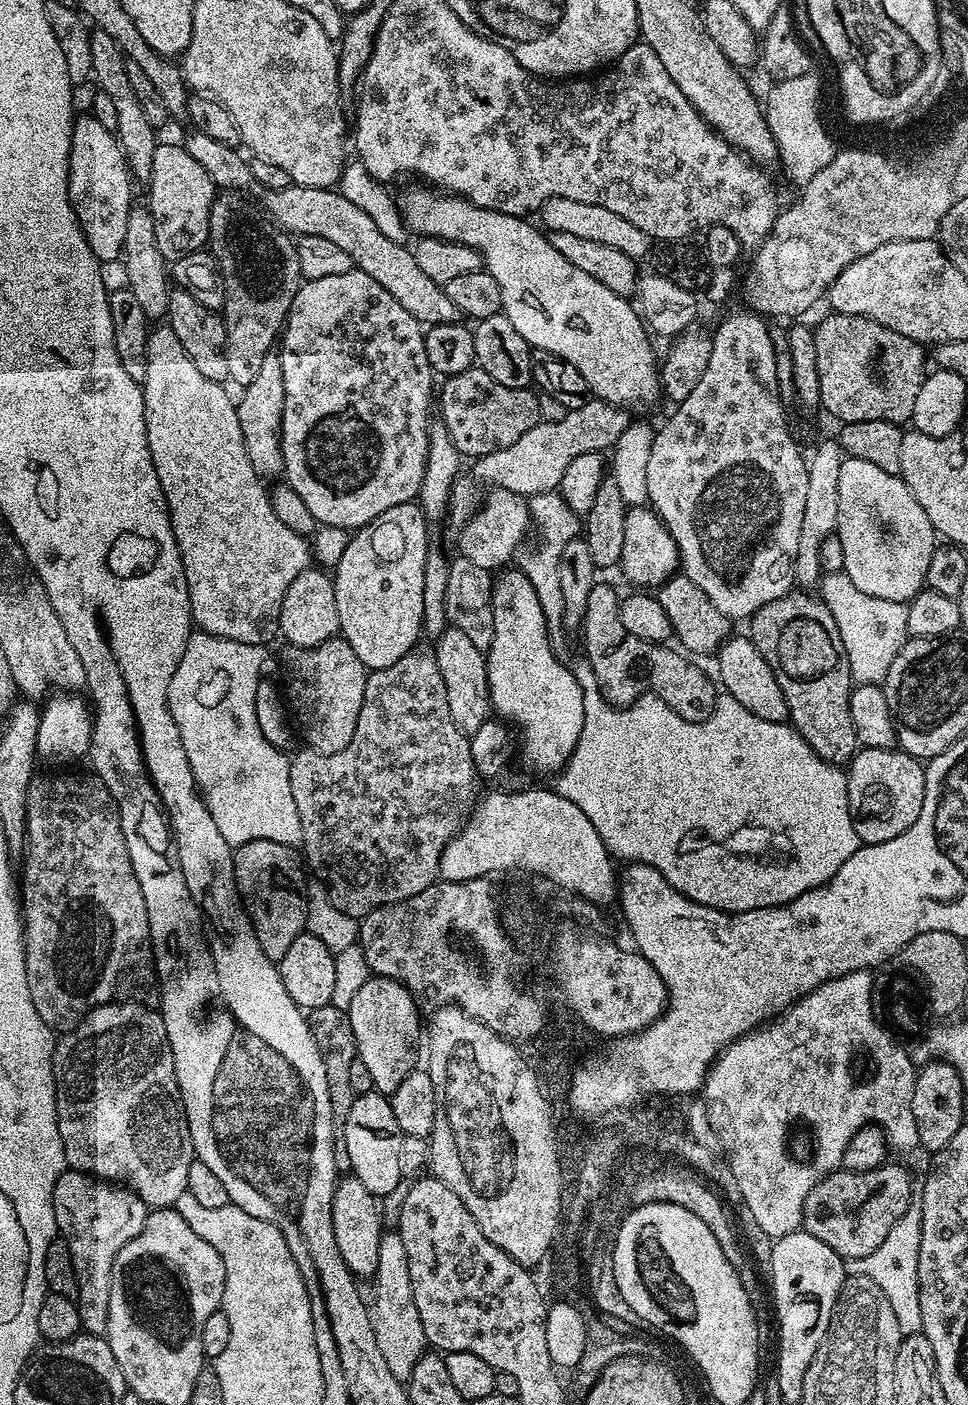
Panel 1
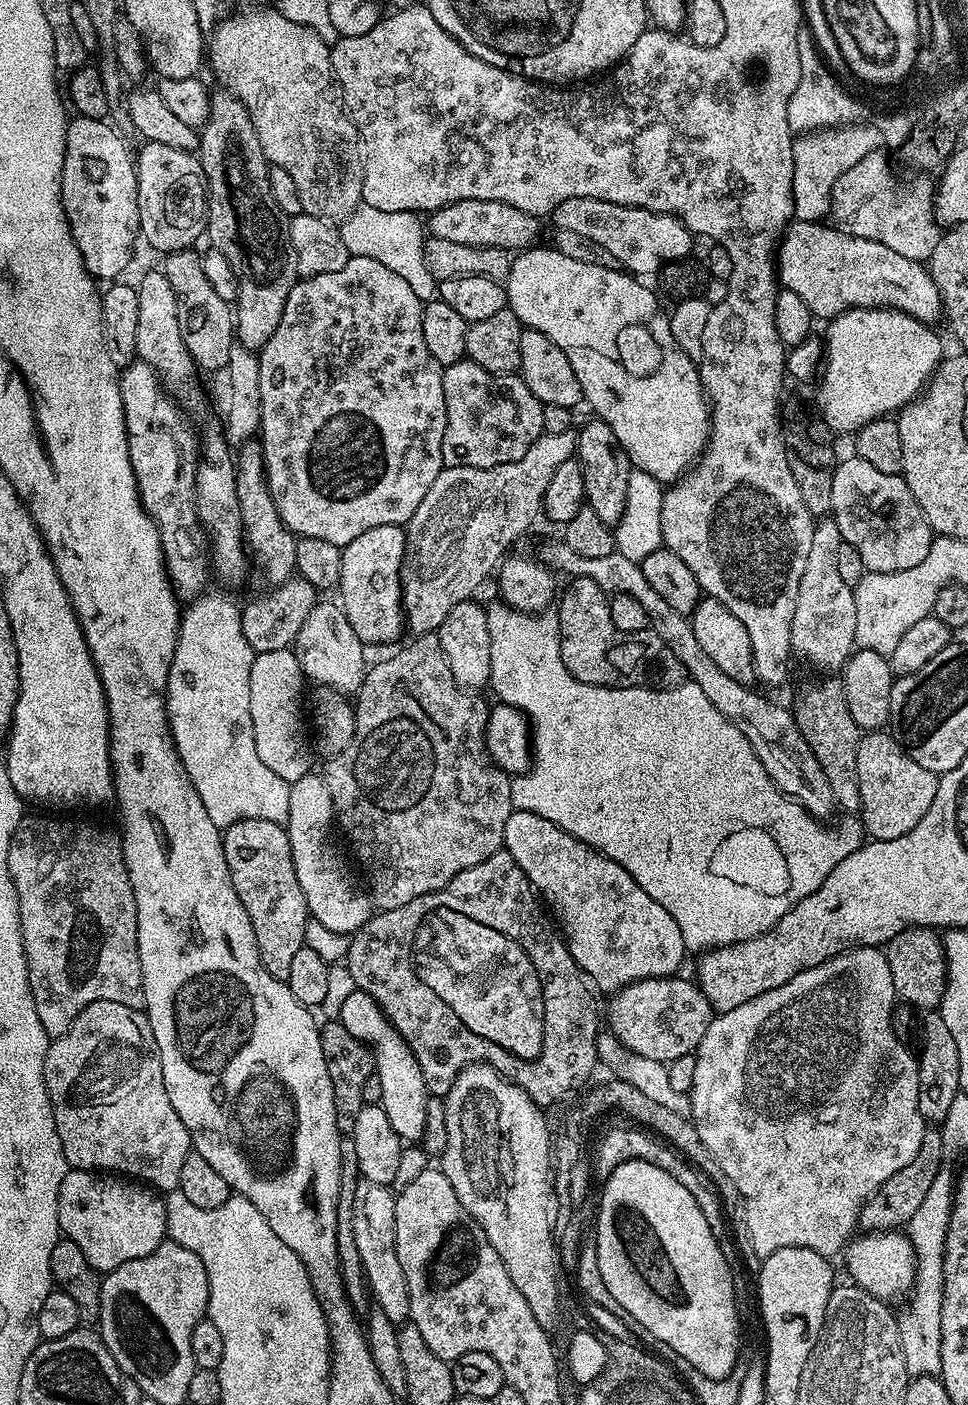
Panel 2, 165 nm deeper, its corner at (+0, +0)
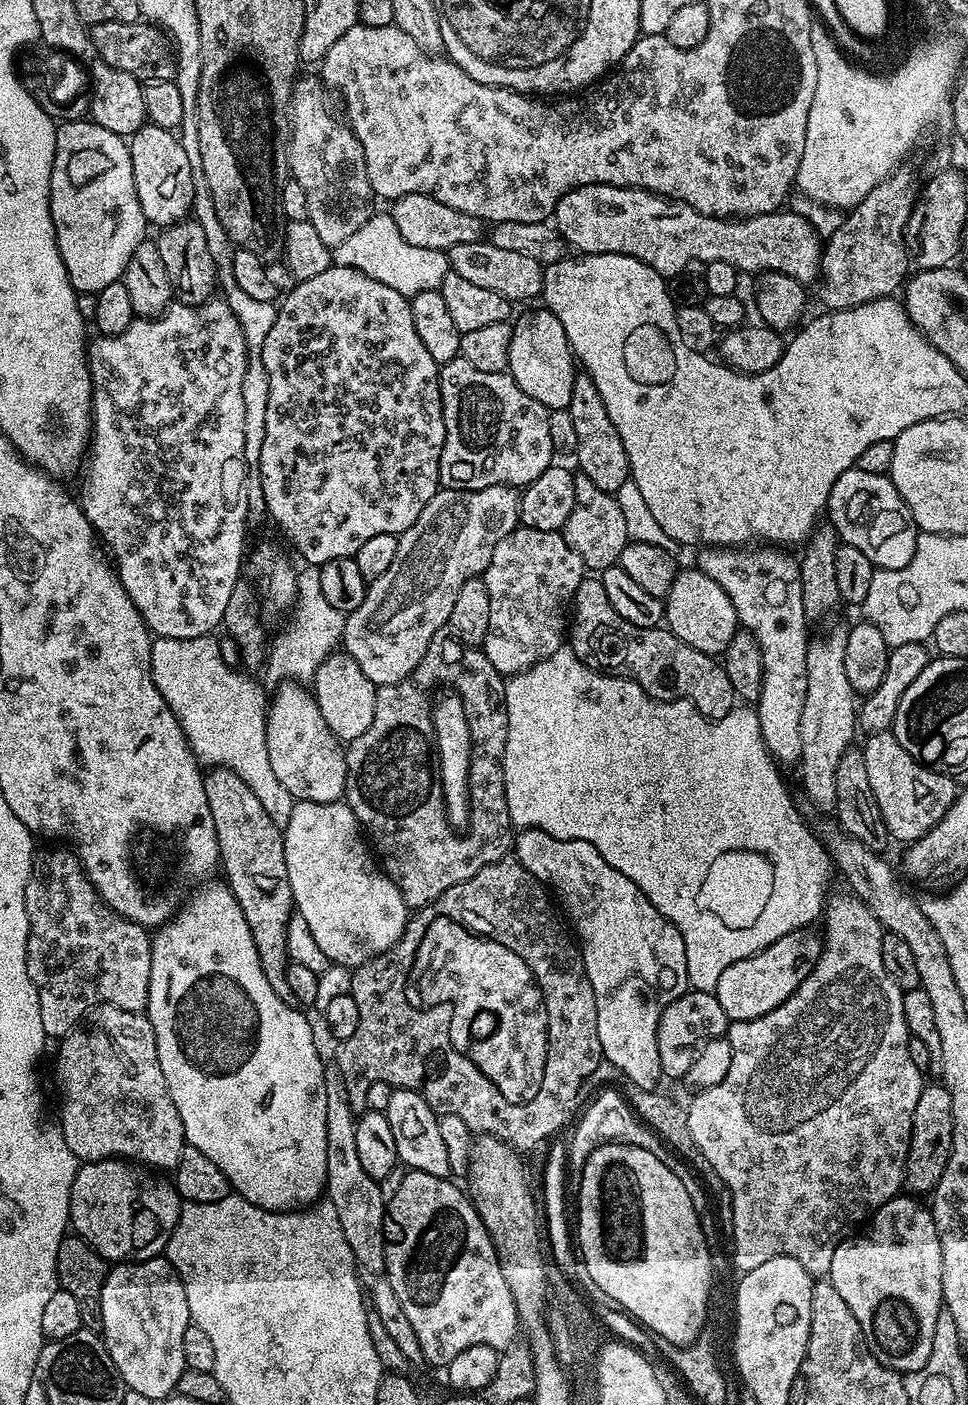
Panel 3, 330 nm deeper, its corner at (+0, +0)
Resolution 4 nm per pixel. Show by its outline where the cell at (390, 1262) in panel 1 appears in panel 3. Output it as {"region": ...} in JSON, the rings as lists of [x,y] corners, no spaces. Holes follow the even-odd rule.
{"region":[[[335,1066],[325,1067],[324,1081],[326,1082],[326,1185],[327,1199],[332,1201],[334,1210],[338,1210],[338,1222],[342,1222],[342,1230],[346,1234],[346,1242],[350,1242],[350,1250],[354,1254],[357,1265],[372,1274],[384,1272],[384,1221],[386,1219],[386,1202],[380,1193],[380,1185],[366,1170],[362,1170],[362,1162],[358,1159],[358,1149],[354,1134],[356,1133],[357,1113],[352,1111],[344,1080]]]}

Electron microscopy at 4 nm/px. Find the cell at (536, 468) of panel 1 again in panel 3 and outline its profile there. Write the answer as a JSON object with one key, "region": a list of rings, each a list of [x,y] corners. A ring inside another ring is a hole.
{"region":[[[506,484],[473,492],[441,488],[434,498],[430,498],[430,502],[426,502],[414,526],[400,533],[398,554],[394,554],[394,562],[386,566],[386,574],[368,584],[362,606],[347,613],[344,621],[343,651],[354,658],[358,666],[362,666],[362,674],[366,674],[372,684],[397,684],[416,669],[418,662],[422,662],[422,654],[426,654],[426,646],[430,646],[430,638],[434,638],[434,634],[451,621],[462,582],[475,580],[486,571],[494,546],[498,546],[498,542],[502,542],[502,538],[509,536],[519,524],[520,492]]]}

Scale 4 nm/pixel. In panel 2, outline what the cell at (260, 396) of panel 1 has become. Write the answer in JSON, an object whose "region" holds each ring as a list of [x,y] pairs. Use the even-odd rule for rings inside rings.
{"region":[[[259,439],[247,440],[239,449],[236,460],[236,489],[240,520],[244,523],[244,539],[255,571],[256,568],[260,571],[261,578],[268,586],[285,584],[296,572],[297,537],[284,525],[278,514],[278,506],[274,506],[274,498],[270,494],[264,469],[264,452],[260,448]]]}

